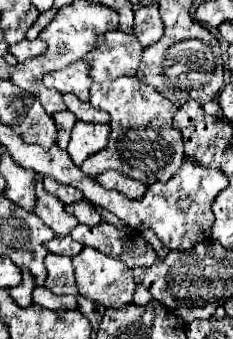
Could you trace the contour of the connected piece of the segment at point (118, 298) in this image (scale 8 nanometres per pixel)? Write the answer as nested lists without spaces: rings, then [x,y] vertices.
[[[83,248],[81,254],[73,258],[73,268],[77,276],[77,288],[79,294],[105,306],[105,308],[121,308],[131,304],[133,292],[135,292],[135,282],[133,282],[133,270],[125,266],[123,262],[115,258],[107,258],[95,248]]]

